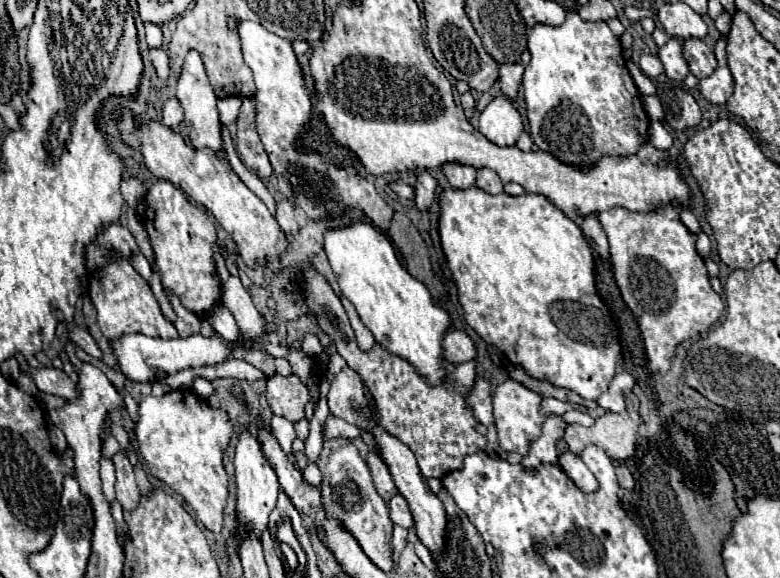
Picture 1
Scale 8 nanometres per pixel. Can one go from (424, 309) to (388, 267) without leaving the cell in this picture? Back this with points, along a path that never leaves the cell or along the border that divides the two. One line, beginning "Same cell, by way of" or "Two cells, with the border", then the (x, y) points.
Same cell, by way of (404, 290)

